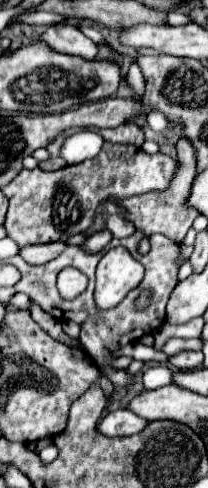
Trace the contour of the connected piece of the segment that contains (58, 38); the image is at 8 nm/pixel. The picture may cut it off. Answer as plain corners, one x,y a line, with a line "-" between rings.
72,24
48,26
38,40
44,42
50,50
60,54
80,56
84,60
96,60
98,56
98,46

